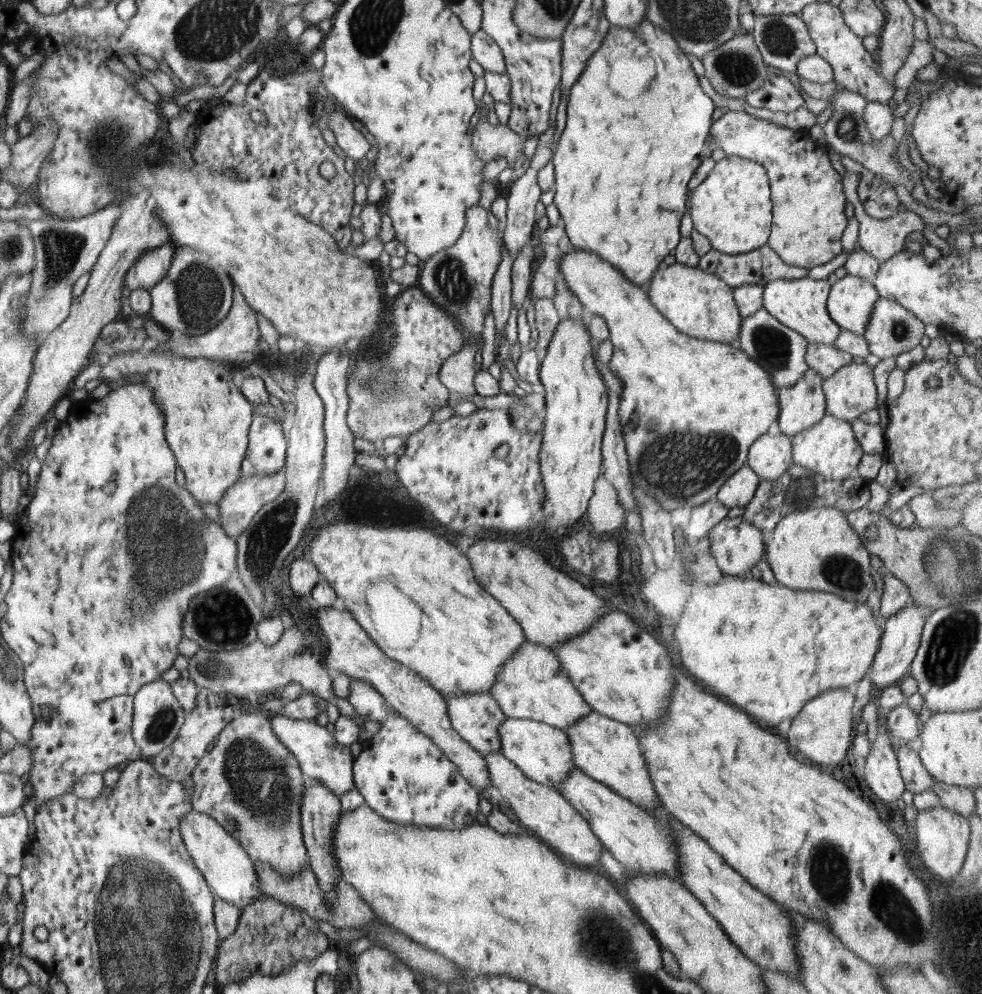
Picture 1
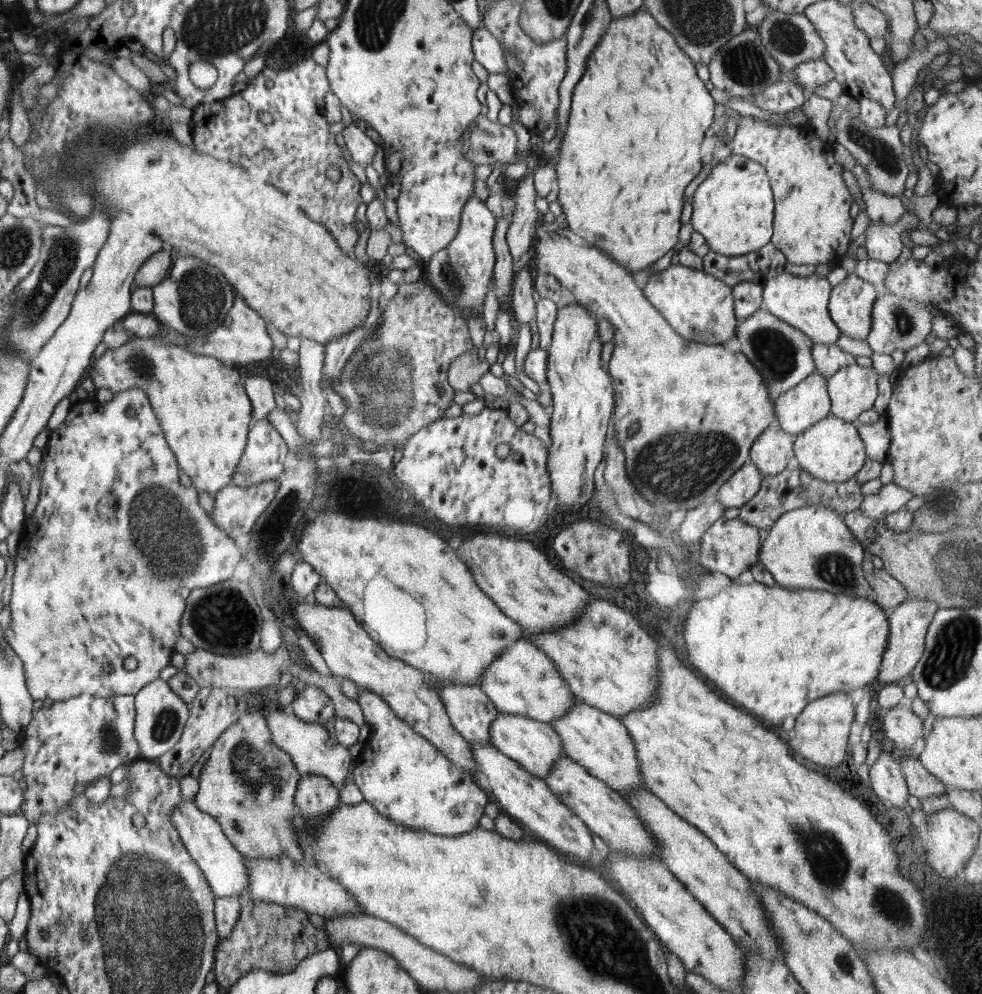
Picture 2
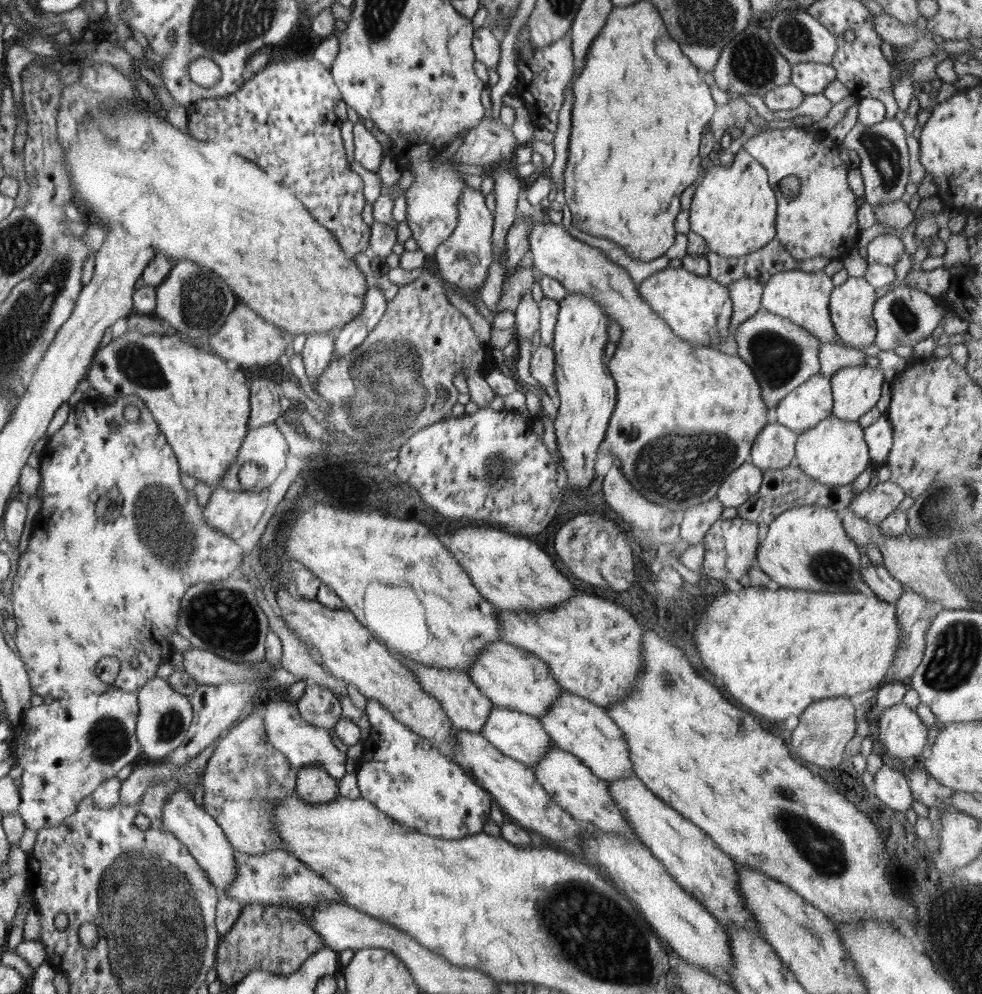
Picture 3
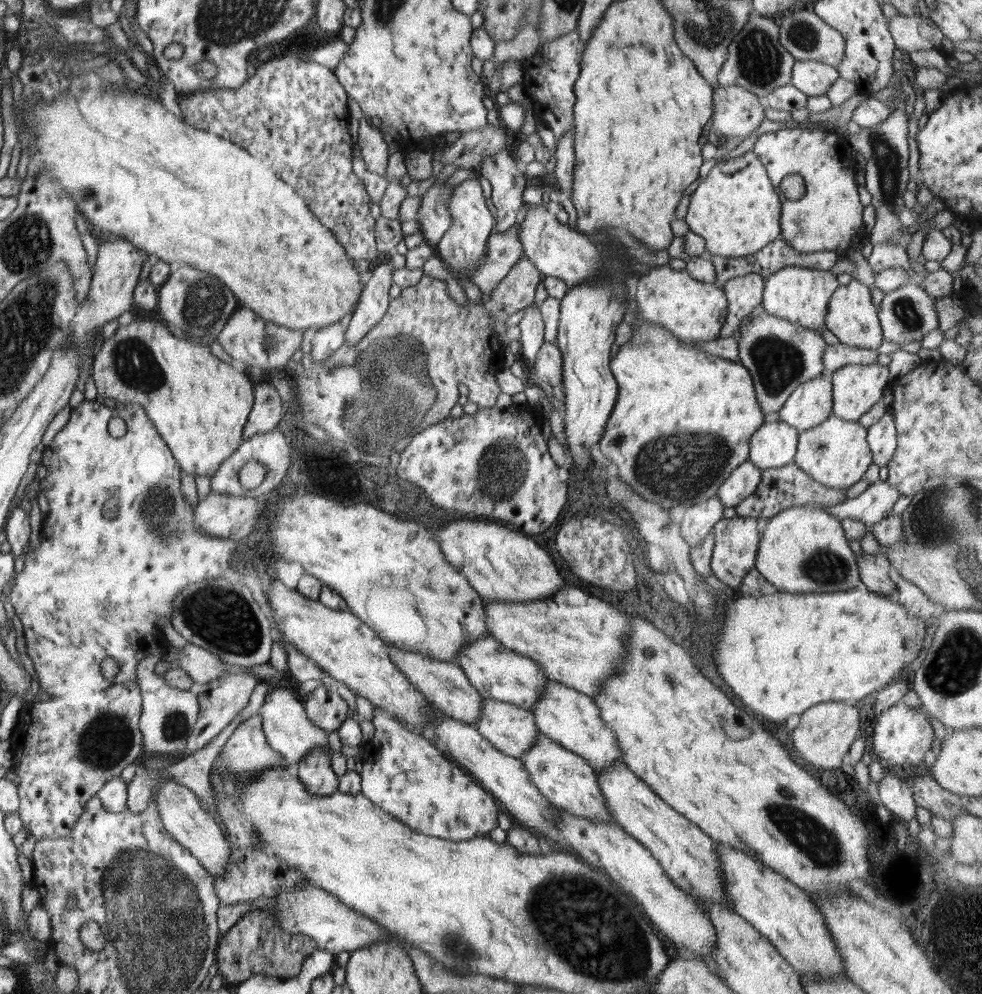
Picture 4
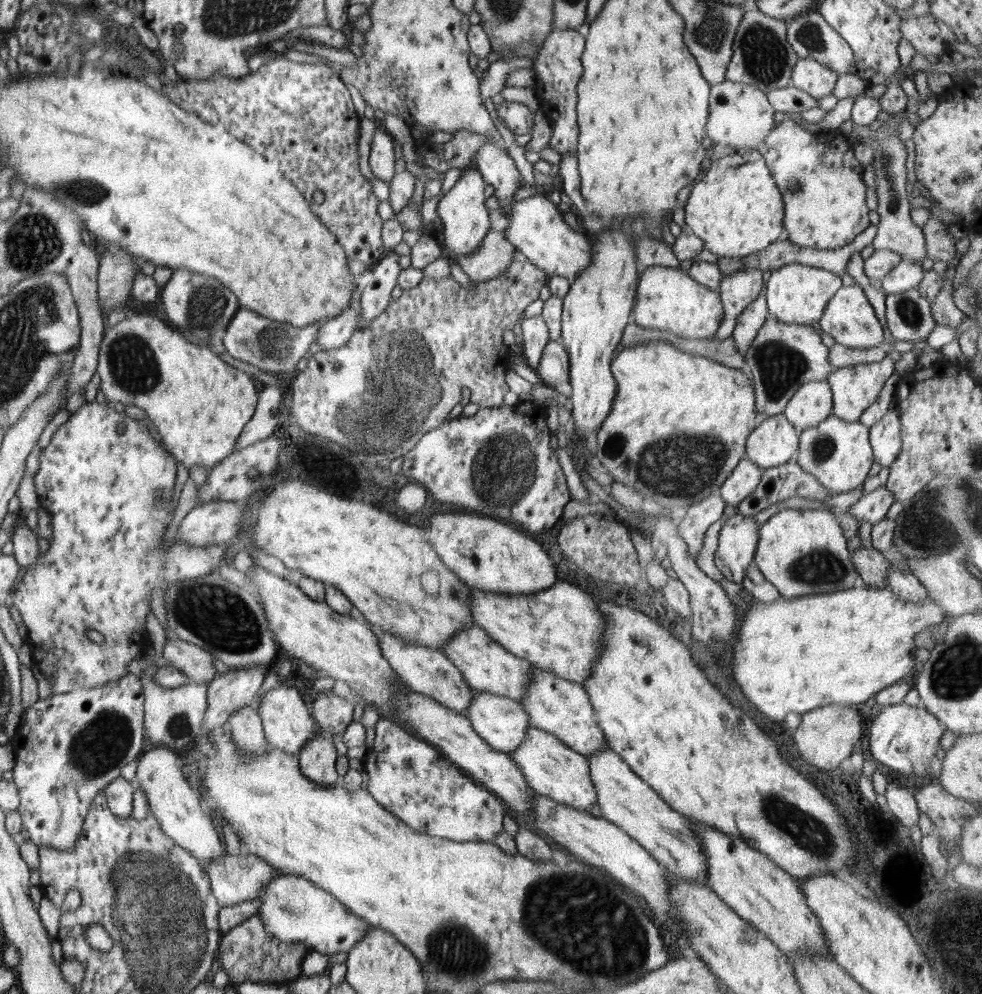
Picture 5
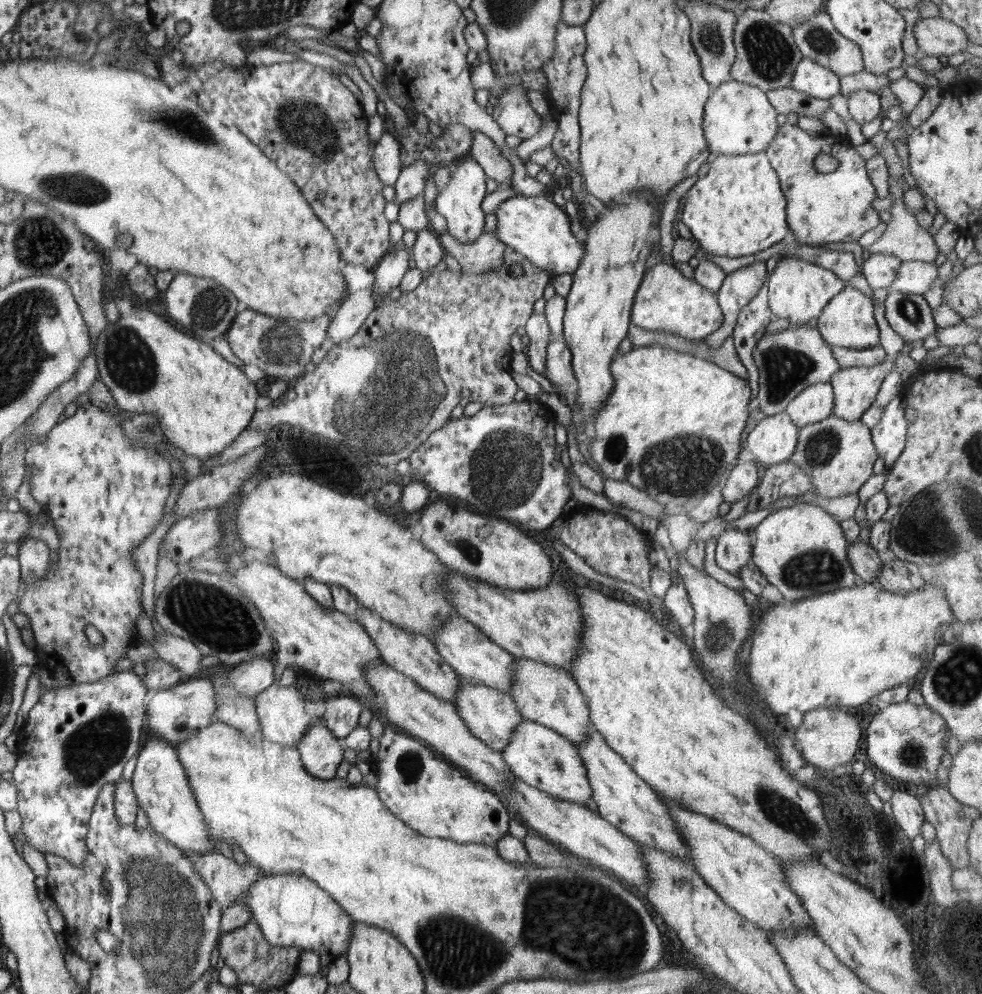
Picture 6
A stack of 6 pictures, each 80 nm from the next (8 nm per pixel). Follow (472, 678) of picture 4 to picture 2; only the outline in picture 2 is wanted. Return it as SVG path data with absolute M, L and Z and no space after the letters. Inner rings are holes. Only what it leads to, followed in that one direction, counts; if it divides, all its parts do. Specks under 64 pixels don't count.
M522 638L506 646L483 670L479 686L499 713L524 716L548 724L568 714L577 701L550 658L535 644Z

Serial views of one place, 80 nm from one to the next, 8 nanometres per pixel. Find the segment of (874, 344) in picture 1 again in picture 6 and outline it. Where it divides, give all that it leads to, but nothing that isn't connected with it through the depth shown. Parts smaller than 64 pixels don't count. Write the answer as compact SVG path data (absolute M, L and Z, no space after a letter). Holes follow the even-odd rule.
M889 292L885 304L885 317L905 342L925 339L934 334L937 324L933 310L922 295Z

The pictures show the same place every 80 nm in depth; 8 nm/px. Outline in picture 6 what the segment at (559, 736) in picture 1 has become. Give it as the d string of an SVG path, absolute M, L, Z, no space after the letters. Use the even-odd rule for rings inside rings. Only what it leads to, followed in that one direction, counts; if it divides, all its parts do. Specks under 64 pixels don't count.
M459 677L458 679L459 689L455 696L456 704L454 705L458 715L462 717L462 721L466 723L468 731L474 737L495 751L501 751L510 744L510 738L512 738L516 726L524 720L511 697L511 693L505 693L486 685L474 684L472 681L466 681Z

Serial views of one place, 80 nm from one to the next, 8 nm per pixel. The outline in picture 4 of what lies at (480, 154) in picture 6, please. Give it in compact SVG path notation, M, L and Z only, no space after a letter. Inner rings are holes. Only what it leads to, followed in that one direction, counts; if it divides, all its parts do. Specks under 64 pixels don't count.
M508 149L484 157L480 170L492 186L491 198L497 210L496 234L499 235L514 226L516 214L523 206L524 171Z

